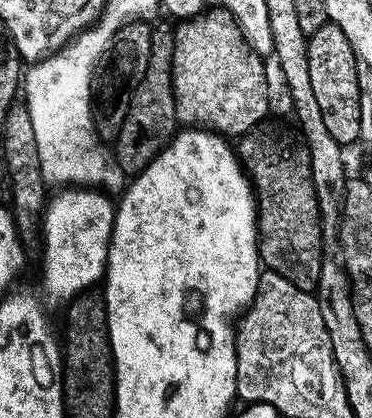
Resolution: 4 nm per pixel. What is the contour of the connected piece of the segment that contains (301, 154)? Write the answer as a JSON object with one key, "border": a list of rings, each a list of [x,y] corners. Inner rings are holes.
{"border":[[[271,123],[258,124],[237,140],[239,163],[255,189],[259,259],[270,271],[293,282],[293,286],[315,292],[319,287],[325,249],[309,150],[298,131],[290,132]]]}

